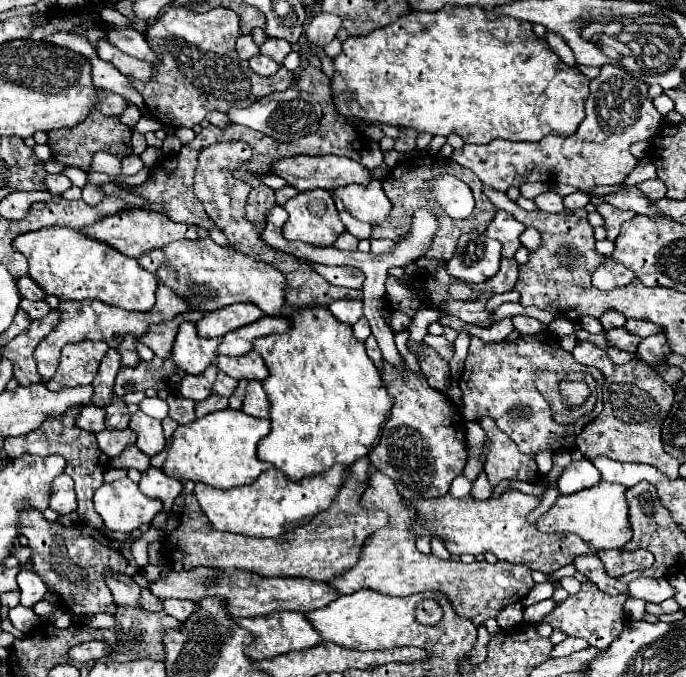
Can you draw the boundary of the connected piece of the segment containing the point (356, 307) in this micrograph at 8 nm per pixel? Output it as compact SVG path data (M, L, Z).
M352 299L334 301L328 305L328 309L334 313L336 319L340 319L348 325L354 325L362 317L362 301L352 301Z

